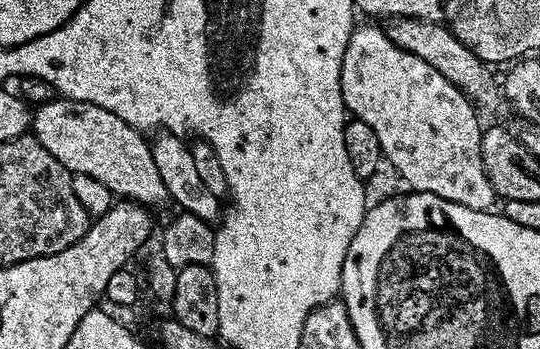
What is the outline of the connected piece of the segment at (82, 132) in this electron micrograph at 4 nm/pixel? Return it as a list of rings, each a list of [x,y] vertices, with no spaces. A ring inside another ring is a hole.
[[[56,96],[52,102],[34,107],[33,136],[43,145],[45,152],[49,152],[49,156],[54,156],[61,164],[65,164],[65,168],[71,171],[72,175],[92,177],[120,199],[138,202],[139,205],[148,208],[156,208],[155,206],[161,205],[163,201],[168,201],[165,181],[161,180],[161,173],[153,162],[151,142],[140,131],[125,124],[121,116],[109,112],[109,108],[97,108],[97,104]]]

